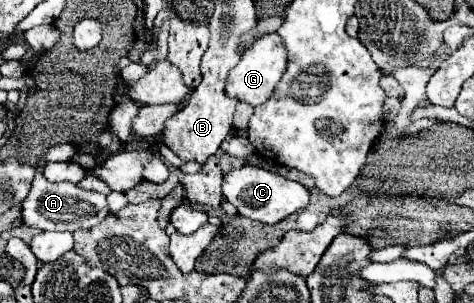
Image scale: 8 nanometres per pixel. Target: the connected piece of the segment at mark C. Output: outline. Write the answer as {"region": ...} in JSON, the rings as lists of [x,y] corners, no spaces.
{"region":[[[243,166],[225,174],[223,196],[239,210],[241,216],[247,216],[263,224],[277,224],[285,220],[289,214],[303,210],[309,204],[311,194],[303,184],[287,180],[275,172],[267,172],[257,166]]]}

